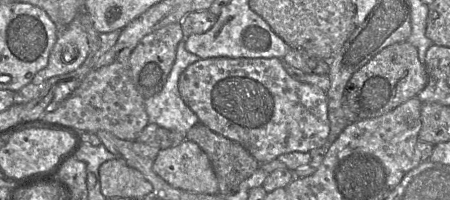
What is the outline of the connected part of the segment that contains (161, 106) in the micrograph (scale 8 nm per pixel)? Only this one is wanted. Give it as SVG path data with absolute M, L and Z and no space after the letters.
M183 34L176 52L173 68L162 90L145 99L145 108L149 123L186 134L190 128L200 122L198 116L183 101L178 82L181 73L200 58L187 51L185 42L189 35Z

